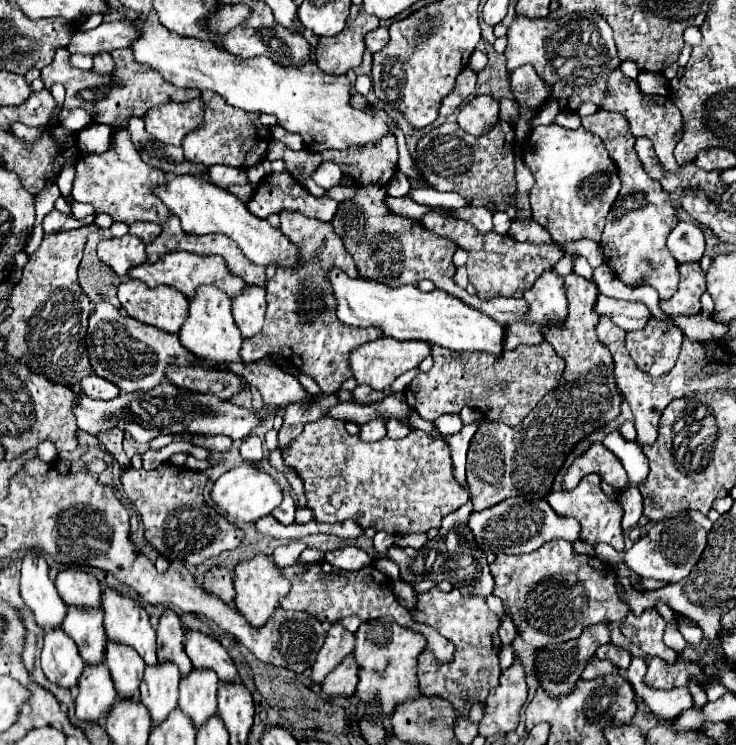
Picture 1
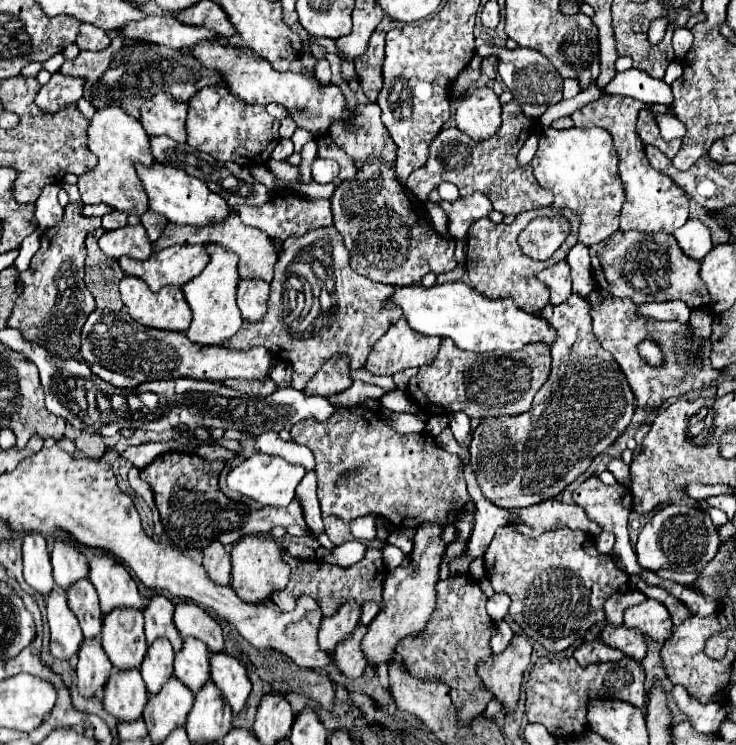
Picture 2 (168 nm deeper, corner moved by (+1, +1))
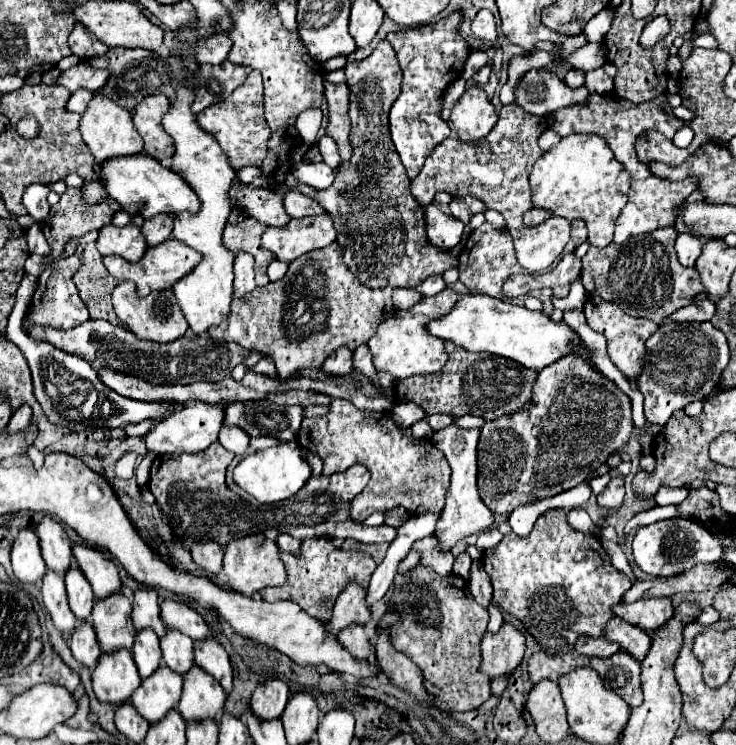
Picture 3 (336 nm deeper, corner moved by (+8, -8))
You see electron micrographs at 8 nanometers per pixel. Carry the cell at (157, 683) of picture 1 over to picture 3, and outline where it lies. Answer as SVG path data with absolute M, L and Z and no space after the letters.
M141 631L141 633L137 633L133 659L137 663L137 669L139 669L141 679L151 677L161 667L159 637L153 631Z

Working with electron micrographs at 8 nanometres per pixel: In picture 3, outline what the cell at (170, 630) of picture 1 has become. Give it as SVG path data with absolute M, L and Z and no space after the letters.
M139 589L133 599L133 623L141 631L145 627L153 629L159 637L165 637L165 627L159 617L159 595L155 589Z

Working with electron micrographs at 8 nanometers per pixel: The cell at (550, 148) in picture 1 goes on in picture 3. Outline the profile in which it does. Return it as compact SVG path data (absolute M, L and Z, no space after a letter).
M569 135L545 151L529 175L533 205L551 209L565 219L583 219L589 229L587 241L595 247L607 247L613 241L613 227L627 203L629 175L613 157L605 139L599 135Z

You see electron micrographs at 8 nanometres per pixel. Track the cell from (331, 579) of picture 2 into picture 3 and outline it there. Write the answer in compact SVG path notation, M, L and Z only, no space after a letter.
M305 539L305 541L301 541L301 553L297 557L283 553L281 561L287 571L285 585L267 587L261 591L261 597L269 603L275 603L281 599L295 601L297 605L301 605L309 615L313 615L321 623L327 623L331 619L331 609L333 609L333 603L339 597L339 593L349 583L367 587L369 579L377 567L375 561L371 559L371 555L357 551L357 549L341 551L331 543L331 539Z

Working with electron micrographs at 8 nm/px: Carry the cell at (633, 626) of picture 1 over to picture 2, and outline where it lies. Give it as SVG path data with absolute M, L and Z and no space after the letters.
M644 600L642 604L630 606L624 610L624 624L638 628L644 636L666 642L672 632L672 620L666 606L658 600Z

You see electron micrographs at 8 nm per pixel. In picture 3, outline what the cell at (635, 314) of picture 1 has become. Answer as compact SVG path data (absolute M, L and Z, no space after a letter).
M703 299L699 303L691 303L687 307L681 307L679 311L671 313L667 317L667 321L673 321L673 323L691 323L691 321L709 321L715 313L715 305L709 301L709 299Z

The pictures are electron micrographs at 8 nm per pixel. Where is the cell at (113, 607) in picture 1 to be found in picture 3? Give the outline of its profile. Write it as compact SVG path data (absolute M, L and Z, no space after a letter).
M73 545L73 555L97 601L103 601L121 591L117 565L103 551L87 545Z

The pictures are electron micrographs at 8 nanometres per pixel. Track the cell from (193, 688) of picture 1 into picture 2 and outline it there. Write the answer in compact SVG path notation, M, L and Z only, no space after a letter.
M184 638L182 650L174 656L174 674L196 694L206 680L210 680L210 660L204 642L198 638Z

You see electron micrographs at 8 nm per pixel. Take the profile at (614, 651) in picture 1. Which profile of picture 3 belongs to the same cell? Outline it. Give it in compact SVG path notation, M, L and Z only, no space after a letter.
M613 617L607 623L603 637L611 643L619 643L619 647L639 663L645 659L651 647L651 637L645 631L639 631L639 627L631 627L629 623L623 623L623 619L619 617Z

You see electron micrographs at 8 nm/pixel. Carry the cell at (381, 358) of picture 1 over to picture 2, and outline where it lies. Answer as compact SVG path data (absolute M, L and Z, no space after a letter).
M400 318L374 344L366 368L378 376L394 376L404 368L430 364L440 350L440 342L442 338L430 338L410 330L406 320Z

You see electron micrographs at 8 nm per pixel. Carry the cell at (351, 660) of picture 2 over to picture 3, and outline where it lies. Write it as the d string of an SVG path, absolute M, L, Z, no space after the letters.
M355 625L355 627L347 627L343 631L339 631L337 635L339 643L343 643L343 647L359 661L365 661L369 659L371 655L371 645L369 645L369 637L365 633L365 629L361 625Z

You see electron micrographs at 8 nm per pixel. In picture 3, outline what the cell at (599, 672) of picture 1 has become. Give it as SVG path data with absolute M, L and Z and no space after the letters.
M599 637L599 639L579 639L579 643L575 643L575 653L579 655L587 655L587 657L611 657L613 653L619 651L617 643L609 643L607 639Z

